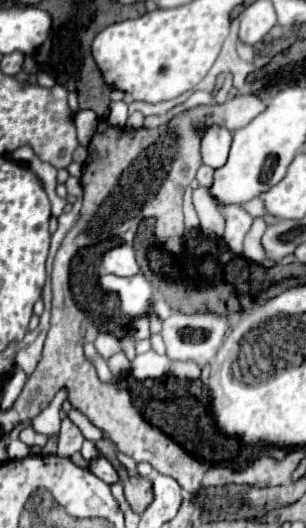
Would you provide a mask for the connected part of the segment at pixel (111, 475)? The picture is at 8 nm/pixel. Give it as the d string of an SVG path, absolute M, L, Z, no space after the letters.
M97 457L97 459L87 461L87 467L93 475L103 479L105 483L115 483L117 481L117 471L113 469L113 465L105 457Z

